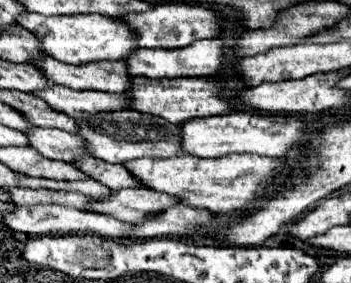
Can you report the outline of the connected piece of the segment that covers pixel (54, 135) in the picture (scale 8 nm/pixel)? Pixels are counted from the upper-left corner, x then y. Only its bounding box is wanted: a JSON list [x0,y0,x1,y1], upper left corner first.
[25,129,85,161]

